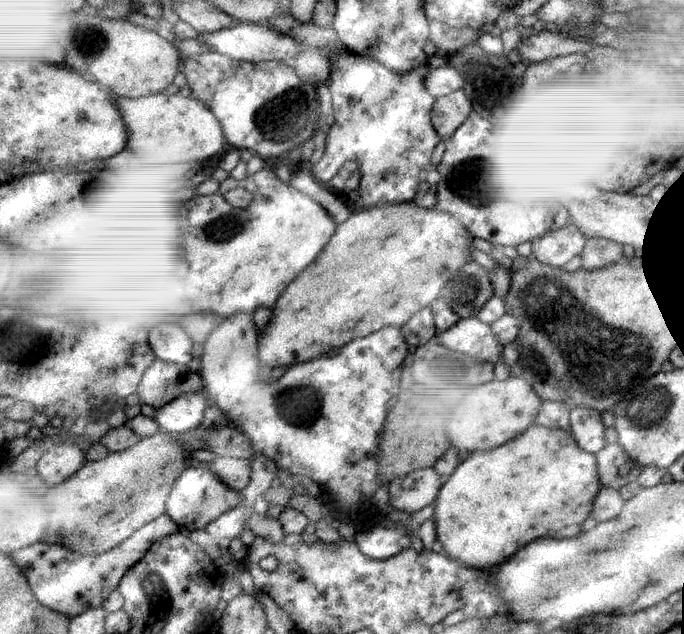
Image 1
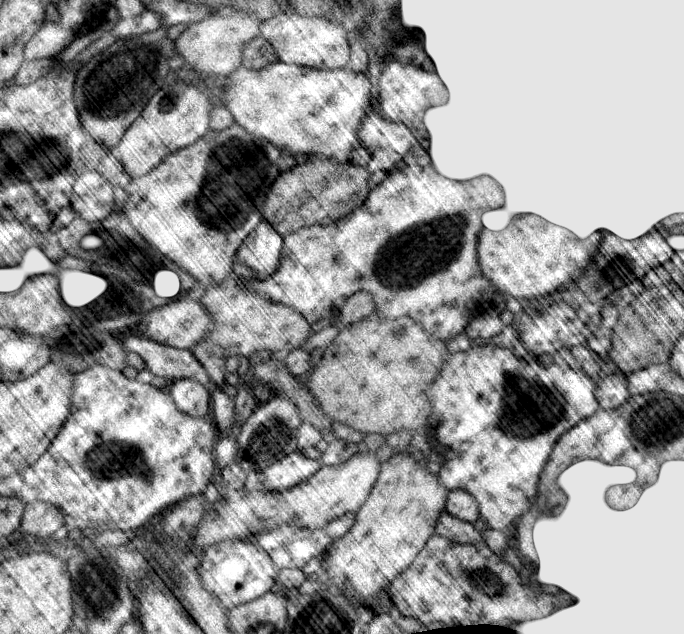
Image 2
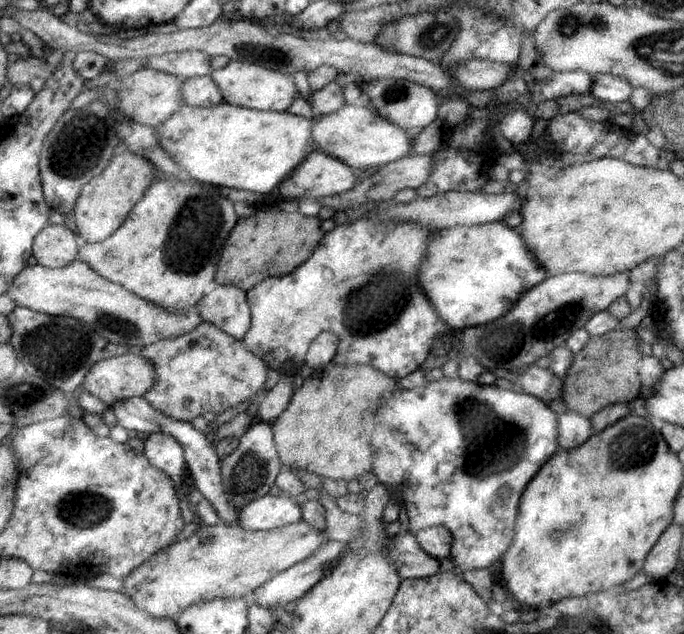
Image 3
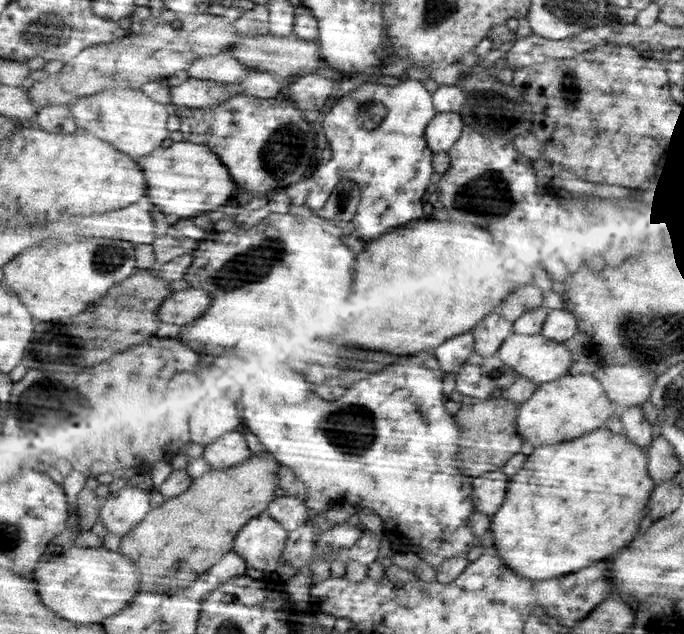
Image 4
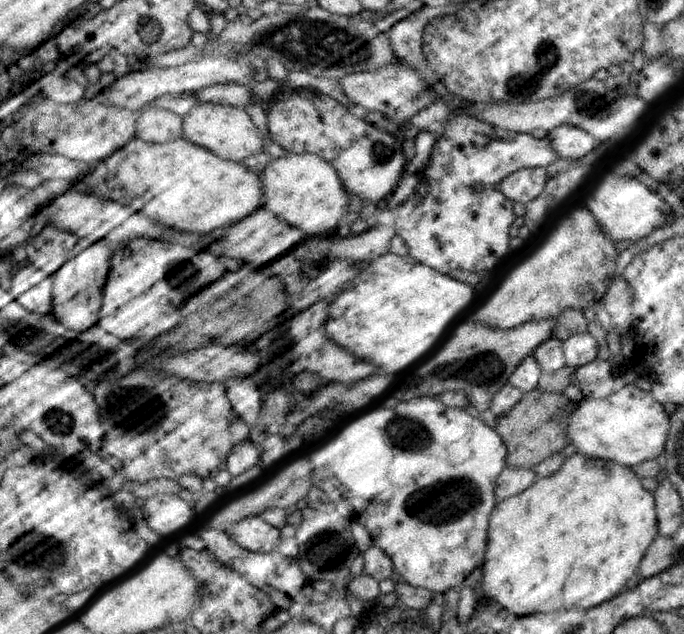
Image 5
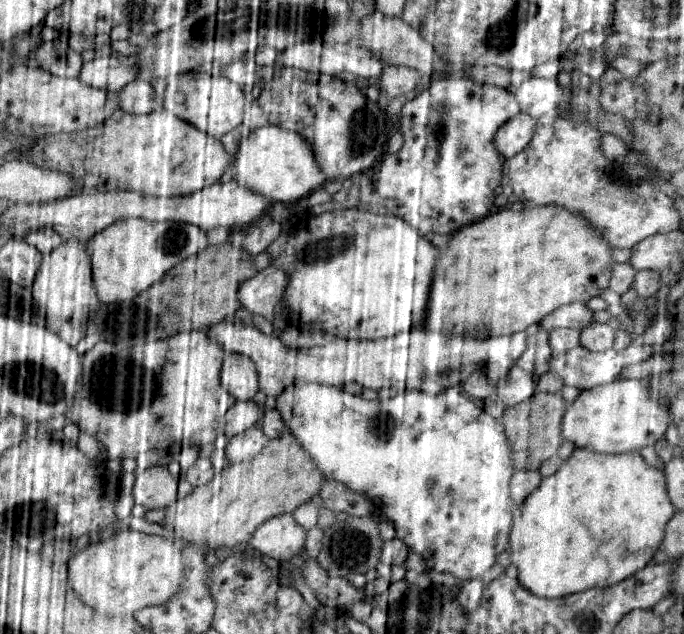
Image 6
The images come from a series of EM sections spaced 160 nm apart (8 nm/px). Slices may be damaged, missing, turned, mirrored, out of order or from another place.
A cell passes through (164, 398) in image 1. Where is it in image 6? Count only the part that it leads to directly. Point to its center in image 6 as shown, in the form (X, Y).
(246, 414)

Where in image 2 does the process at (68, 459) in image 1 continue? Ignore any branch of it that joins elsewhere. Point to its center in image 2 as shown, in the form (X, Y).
(191, 395)

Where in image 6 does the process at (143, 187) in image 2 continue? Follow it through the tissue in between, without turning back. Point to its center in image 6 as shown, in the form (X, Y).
(127, 258)

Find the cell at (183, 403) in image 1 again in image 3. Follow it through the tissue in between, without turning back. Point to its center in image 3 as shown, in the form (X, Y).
(249, 471)

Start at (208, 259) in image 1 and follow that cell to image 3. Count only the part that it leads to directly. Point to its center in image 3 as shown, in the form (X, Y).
(473, 274)

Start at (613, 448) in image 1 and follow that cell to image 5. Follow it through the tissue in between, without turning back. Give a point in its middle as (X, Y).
(667, 501)

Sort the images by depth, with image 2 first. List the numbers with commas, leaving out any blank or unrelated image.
2, 3, 5, 6, 4, 1

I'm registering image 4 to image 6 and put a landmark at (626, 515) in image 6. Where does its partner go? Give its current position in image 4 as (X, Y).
(598, 503)

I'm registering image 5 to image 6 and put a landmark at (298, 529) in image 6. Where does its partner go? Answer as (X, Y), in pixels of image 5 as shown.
(279, 529)

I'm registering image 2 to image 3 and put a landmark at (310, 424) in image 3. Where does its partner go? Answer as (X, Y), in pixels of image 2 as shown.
(342, 380)

